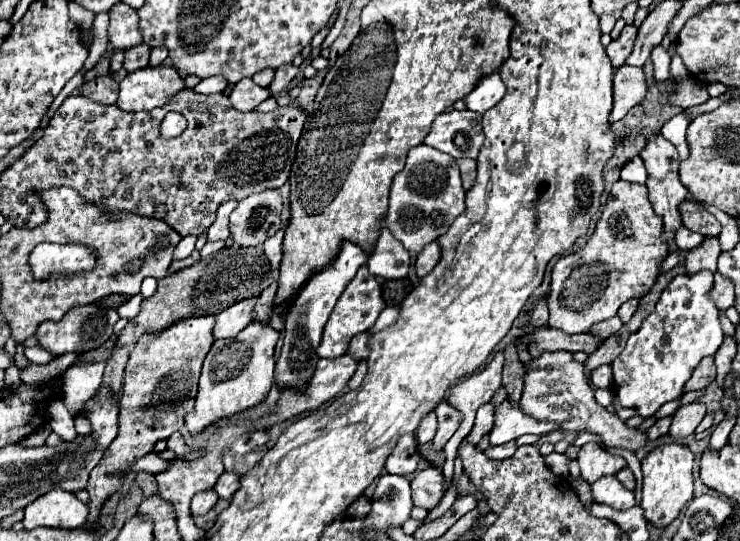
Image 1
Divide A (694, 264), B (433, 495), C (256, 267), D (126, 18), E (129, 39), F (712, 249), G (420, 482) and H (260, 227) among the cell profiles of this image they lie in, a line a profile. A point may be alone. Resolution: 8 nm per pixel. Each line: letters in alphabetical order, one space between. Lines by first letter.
A F
B G
C
D E
H

